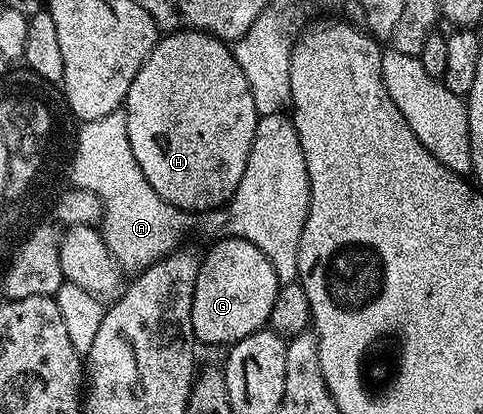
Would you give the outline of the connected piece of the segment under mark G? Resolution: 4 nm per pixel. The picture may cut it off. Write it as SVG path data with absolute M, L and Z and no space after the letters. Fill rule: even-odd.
M221 237L208 249L208 254L203 254L196 290L192 300L192 335L201 346L224 345L231 347L237 341L246 339L246 335L257 333L259 329L267 326L270 319L270 310L274 307L274 295L278 295L281 284L270 259L254 247L246 239L237 237Z

